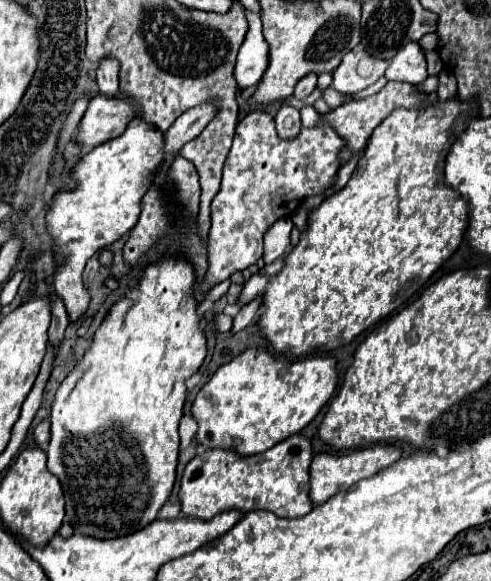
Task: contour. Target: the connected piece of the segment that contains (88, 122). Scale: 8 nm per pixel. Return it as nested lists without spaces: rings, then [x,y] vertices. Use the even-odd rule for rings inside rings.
[[[95,95],[77,127],[75,145],[83,151],[87,147],[93,149],[121,135],[133,117],[135,109],[127,99],[103,99],[103,95]]]

